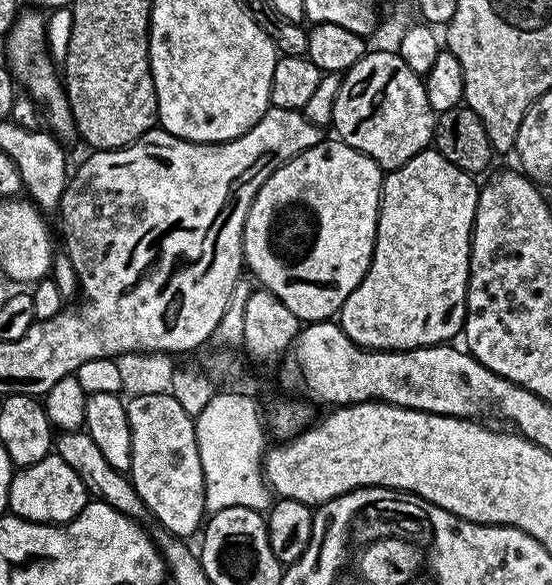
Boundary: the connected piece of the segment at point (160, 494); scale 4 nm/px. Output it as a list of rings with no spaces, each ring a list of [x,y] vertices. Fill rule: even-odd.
[[[148,394],[142,396],[132,396],[126,401],[127,417],[129,418],[129,434],[131,435],[131,471],[129,473],[131,484],[137,490],[137,494],[141,498],[141,502],[145,502],[148,513],[155,516],[154,523],[158,527],[164,528],[166,532],[171,532],[174,536],[180,538],[191,538],[191,535],[200,531],[201,525],[205,520],[207,507],[205,506],[205,478],[201,470],[201,454],[197,450],[197,434],[195,433],[195,422],[192,416],[185,414],[184,408],[177,403],[177,398],[173,398],[171,394]]]

